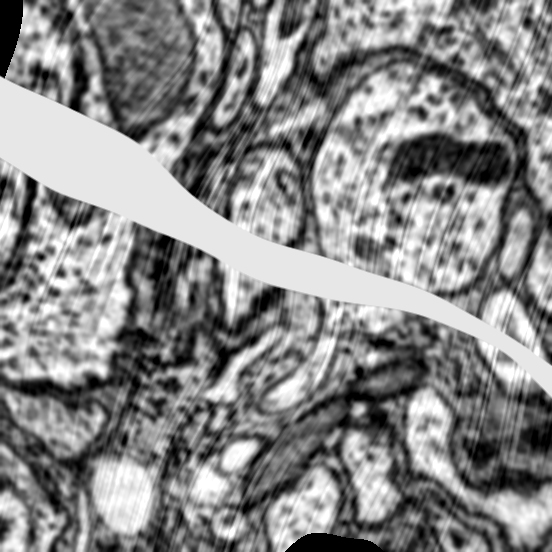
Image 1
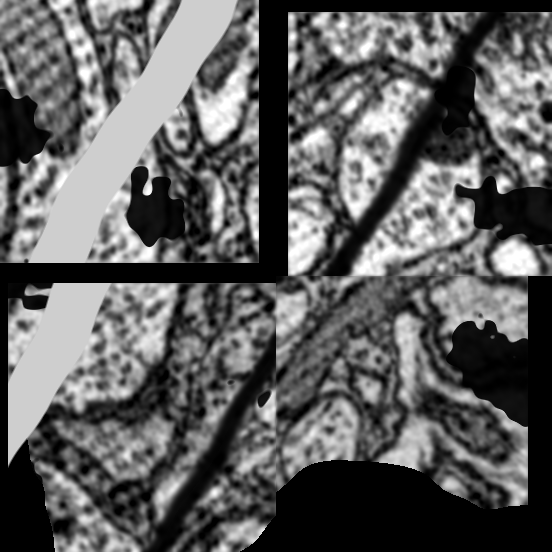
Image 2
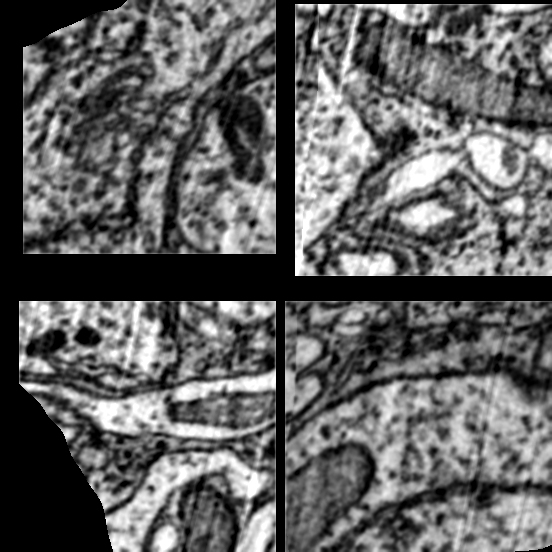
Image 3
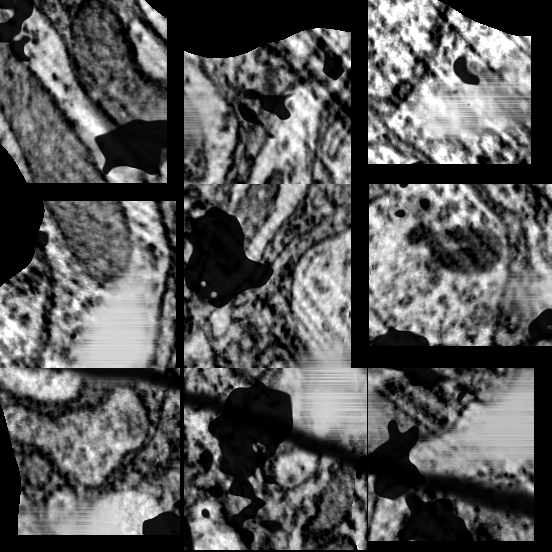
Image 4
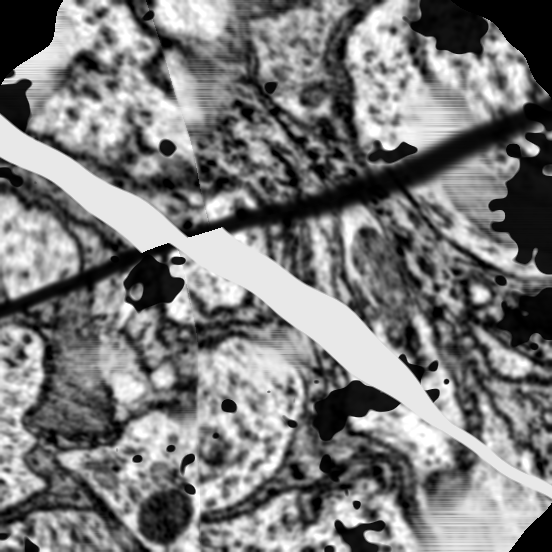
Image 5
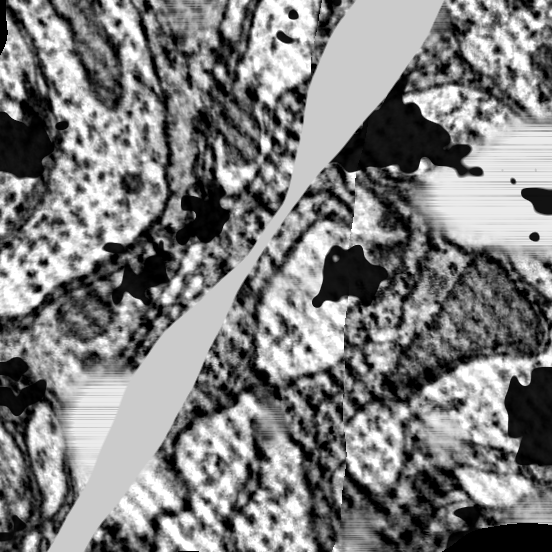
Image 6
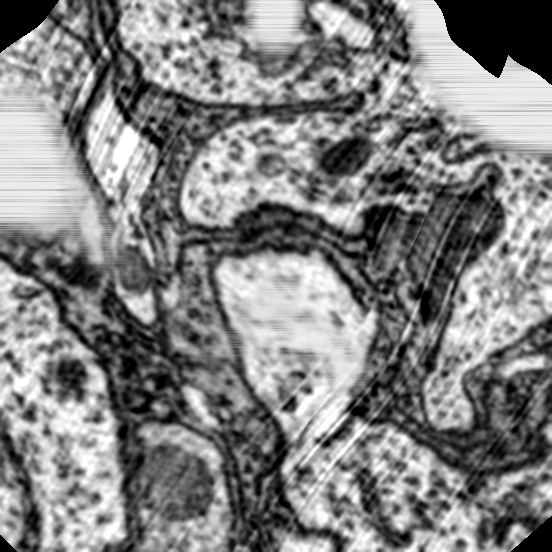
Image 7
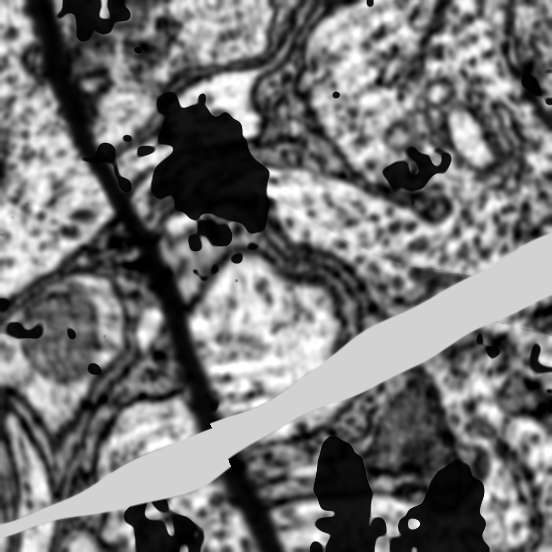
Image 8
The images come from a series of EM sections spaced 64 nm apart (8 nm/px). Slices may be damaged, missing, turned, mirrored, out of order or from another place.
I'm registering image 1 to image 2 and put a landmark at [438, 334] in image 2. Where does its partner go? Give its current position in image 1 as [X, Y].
[451, 436]

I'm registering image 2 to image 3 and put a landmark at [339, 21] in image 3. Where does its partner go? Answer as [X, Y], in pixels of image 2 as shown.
[489, 269]

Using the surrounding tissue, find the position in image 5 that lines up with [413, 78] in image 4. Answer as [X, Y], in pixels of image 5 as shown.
[301, 538]

